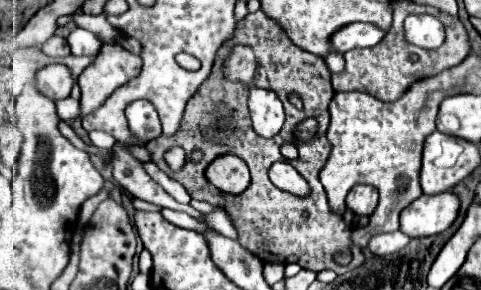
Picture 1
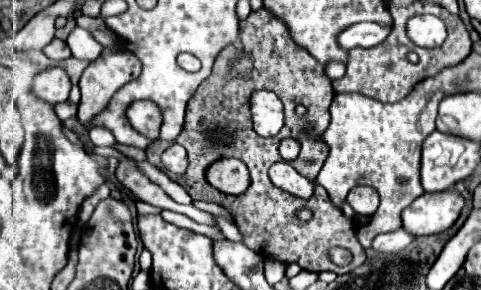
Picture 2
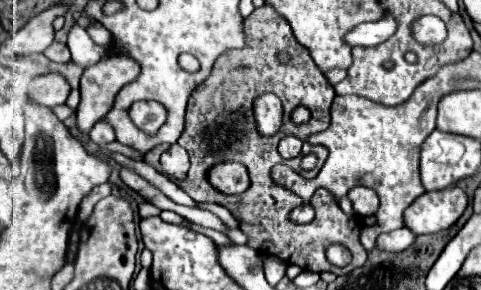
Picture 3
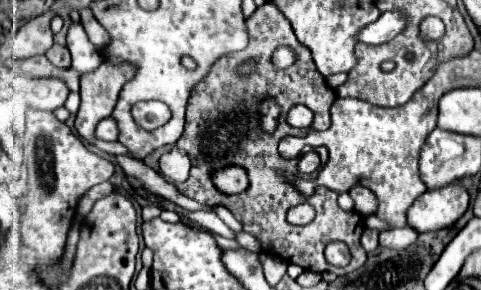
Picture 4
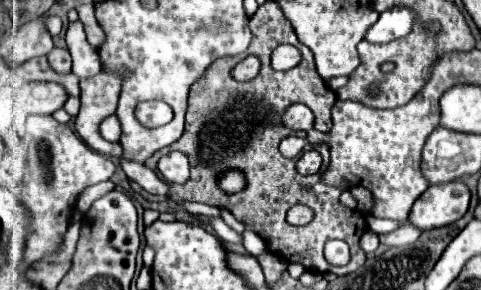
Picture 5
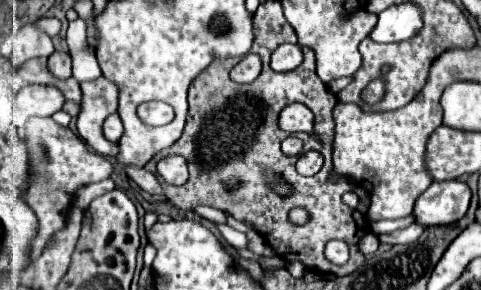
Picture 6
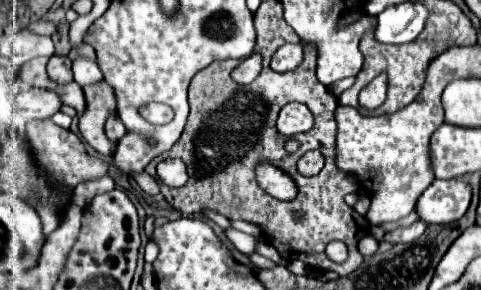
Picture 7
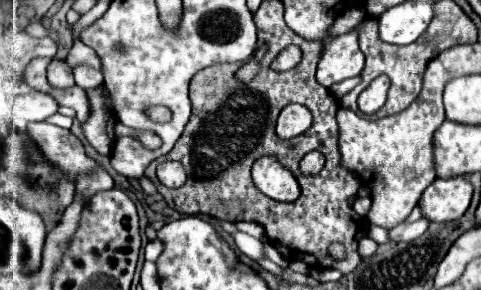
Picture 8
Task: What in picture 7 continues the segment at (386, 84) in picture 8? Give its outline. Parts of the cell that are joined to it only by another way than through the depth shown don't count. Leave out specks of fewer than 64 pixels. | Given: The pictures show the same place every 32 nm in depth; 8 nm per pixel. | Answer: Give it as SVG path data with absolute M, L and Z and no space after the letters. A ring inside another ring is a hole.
M386 74L378 75L359 94L359 106L372 111L383 104L386 99L388 80Z

